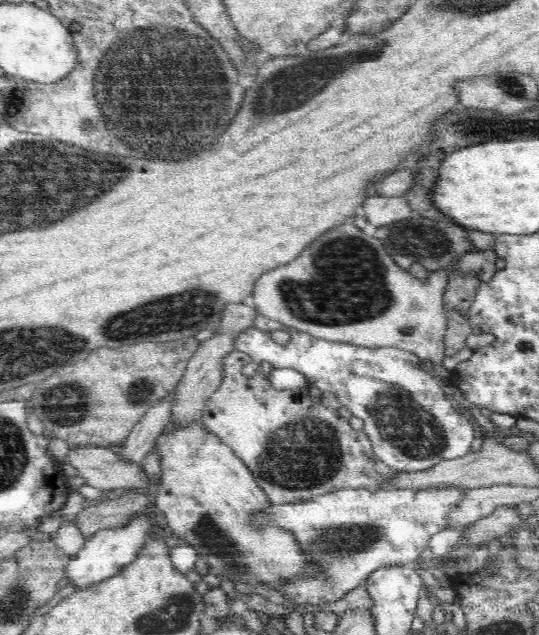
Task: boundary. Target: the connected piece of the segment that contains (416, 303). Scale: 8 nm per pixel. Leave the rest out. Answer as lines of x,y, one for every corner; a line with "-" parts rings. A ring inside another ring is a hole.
341,225
341,227
337,227
337,229
333,229
333,231
329,231
329,233
325,233
319,241
315,241
315,243
311,243
303,253
301,253
301,257
297,259
297,261
293,261
293,263
289,263
289,265
281,265
281,267
277,267
277,269
273,269
273,271
269,271
269,273
265,273
265,275
261,275
261,279
255,283
255,287
253,287
253,303
254,308
258,311
259,314
268,317
269,319
274,319
284,324
285,326
292,327
298,329
299,332
309,333
313,335
313,337
317,337
318,339
337,342
345,342
358,346
365,346
370,348
378,348
378,347
394,347
397,349
402,349
408,352
411,352
420,358
427,360
428,363
433,365
432,374
437,378
442,380
444,385
450,386
453,385
451,383
449,377
451,375
451,371
446,369
443,366
443,359
445,359
445,333
447,331
448,326
448,317
447,313
444,310
444,293
446,291
447,283
448,283
448,275
453,272
459,272
461,274
469,274
469,273
477,273
482,274
482,280
485,283
495,275
495,261
497,261
498,255
493,250
481,250
475,247
471,253
465,253
453,267
449,267
449,269
439,269
439,271
433,271
429,273
429,277
422,281
422,279
415,277
412,273
407,273
407,270
403,271
401,267
397,267
393,261
391,261
391,257
385,253
385,249
383,249
383,245
375,239
375,237
371,237
371,235
367,235
367,233
363,233
361,229
357,229
355,225

